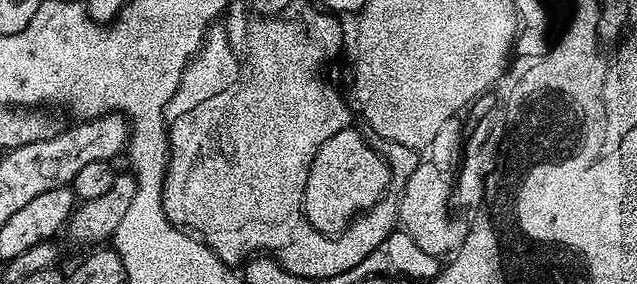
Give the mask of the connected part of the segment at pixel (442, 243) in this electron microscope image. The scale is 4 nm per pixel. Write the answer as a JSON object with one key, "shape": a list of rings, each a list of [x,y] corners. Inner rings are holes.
{"shape":[[[421,161],[413,171],[398,196],[398,222],[410,235],[421,251],[442,258],[456,251],[466,237],[464,228],[454,227],[449,213],[449,201],[453,191],[449,189],[448,176],[441,173],[430,161]],[[402,192],[402,193],[401,193]],[[446,254],[446,255],[445,255]]]}

